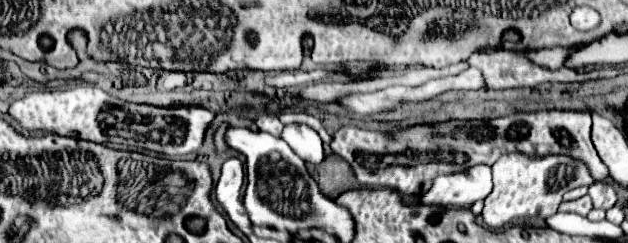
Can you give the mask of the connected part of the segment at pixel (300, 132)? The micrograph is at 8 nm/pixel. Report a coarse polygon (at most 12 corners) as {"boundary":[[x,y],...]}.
{"boundary":[[290,123],[282,139],[306,163],[320,163],[324,147],[320,135]]}

